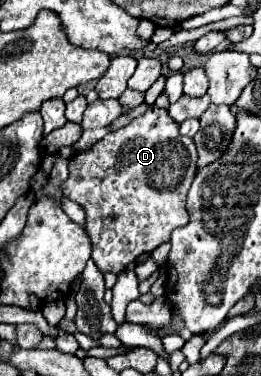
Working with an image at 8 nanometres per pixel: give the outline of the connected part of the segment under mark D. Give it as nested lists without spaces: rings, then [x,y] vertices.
[[[148,108],[142,116],[134,118],[126,126],[106,134],[90,150],[78,152],[70,158],[70,176],[60,186],[62,194],[86,212],[86,234],[92,244],[92,260],[102,274],[122,272],[144,252],[152,252],[160,244],[170,240],[172,230],[188,224],[186,194],[196,176],[196,146],[192,138],[178,132],[178,124],[172,122],[166,108]]]

